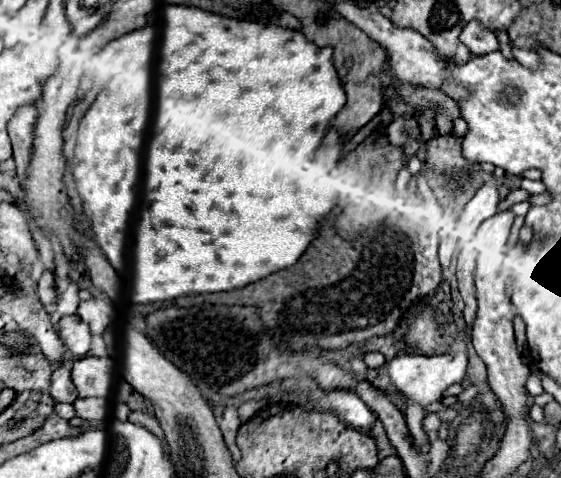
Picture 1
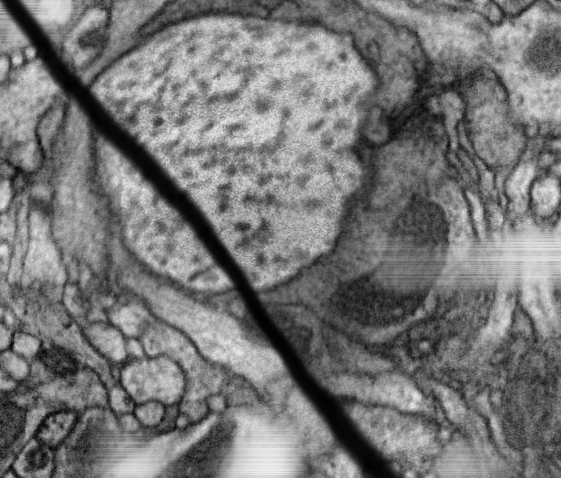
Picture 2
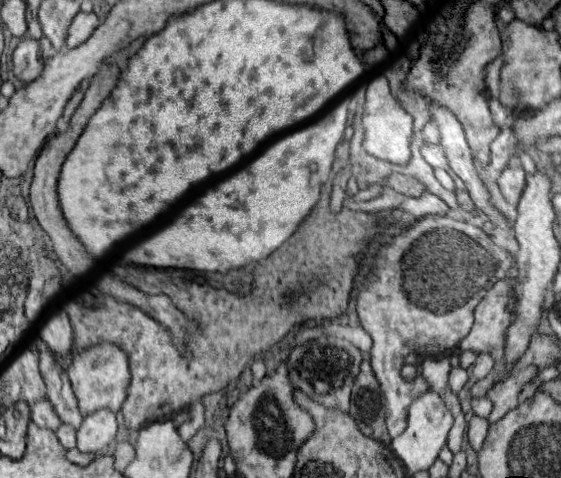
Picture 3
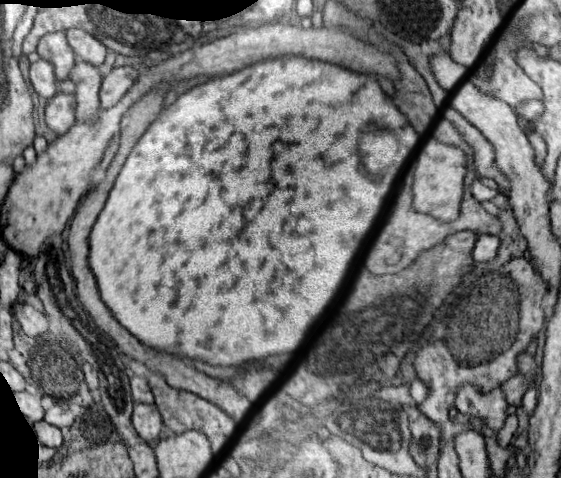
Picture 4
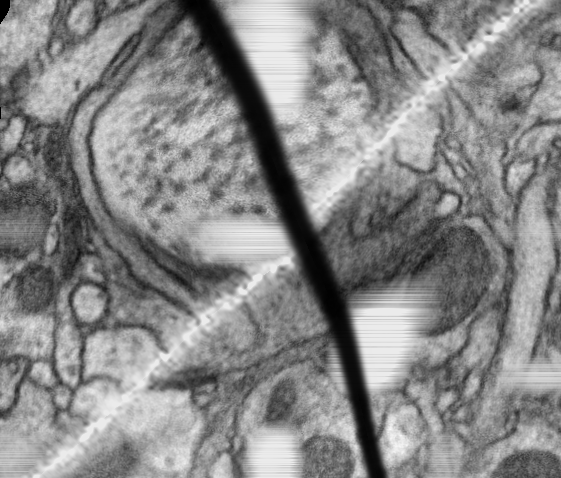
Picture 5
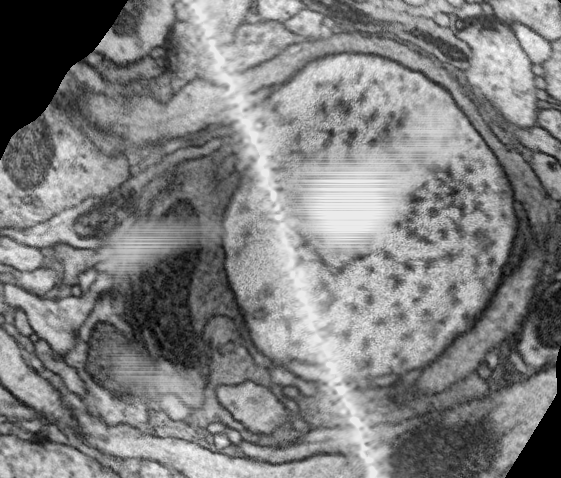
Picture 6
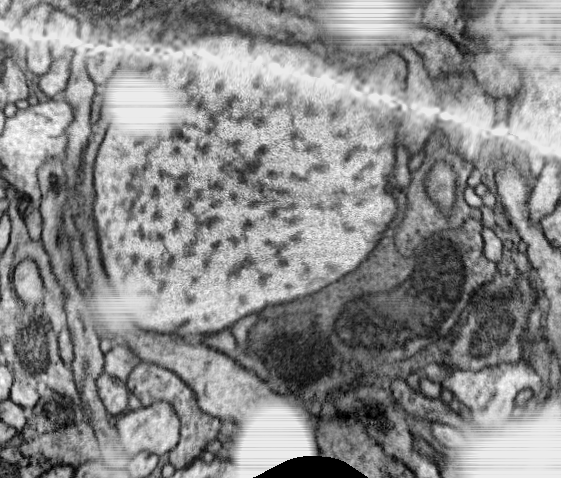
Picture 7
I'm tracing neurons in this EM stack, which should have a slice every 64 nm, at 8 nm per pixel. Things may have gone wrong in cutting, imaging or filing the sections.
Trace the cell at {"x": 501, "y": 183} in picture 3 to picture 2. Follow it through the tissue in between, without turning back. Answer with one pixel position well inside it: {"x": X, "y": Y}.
{"x": 547, "y": 195}

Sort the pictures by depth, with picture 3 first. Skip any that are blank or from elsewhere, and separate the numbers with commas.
3, 5, 4, 6, 7, 1, 2

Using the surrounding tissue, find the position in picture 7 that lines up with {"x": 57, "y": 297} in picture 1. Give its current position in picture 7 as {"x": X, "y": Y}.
{"x": 79, "y": 356}

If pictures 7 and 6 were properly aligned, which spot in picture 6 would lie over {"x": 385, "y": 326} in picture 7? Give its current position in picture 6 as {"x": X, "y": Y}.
{"x": 161, "y": 260}

